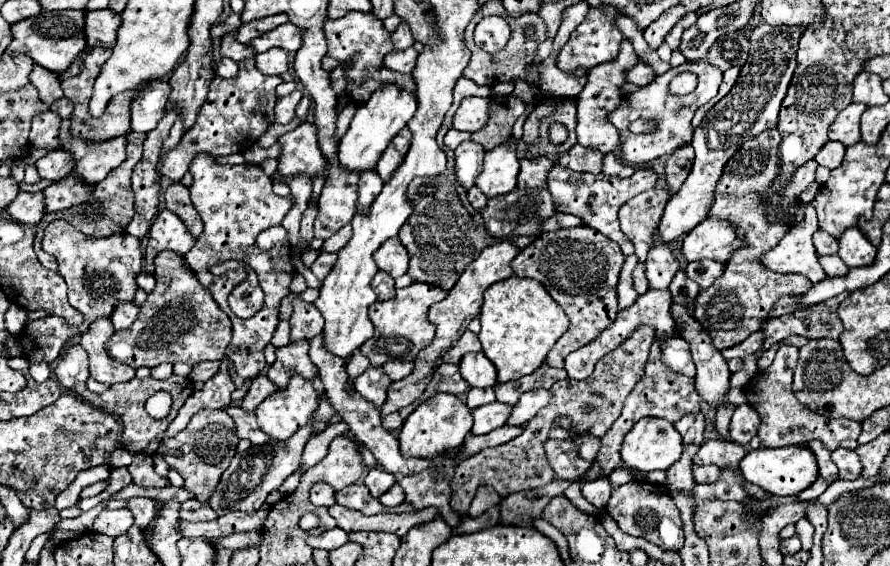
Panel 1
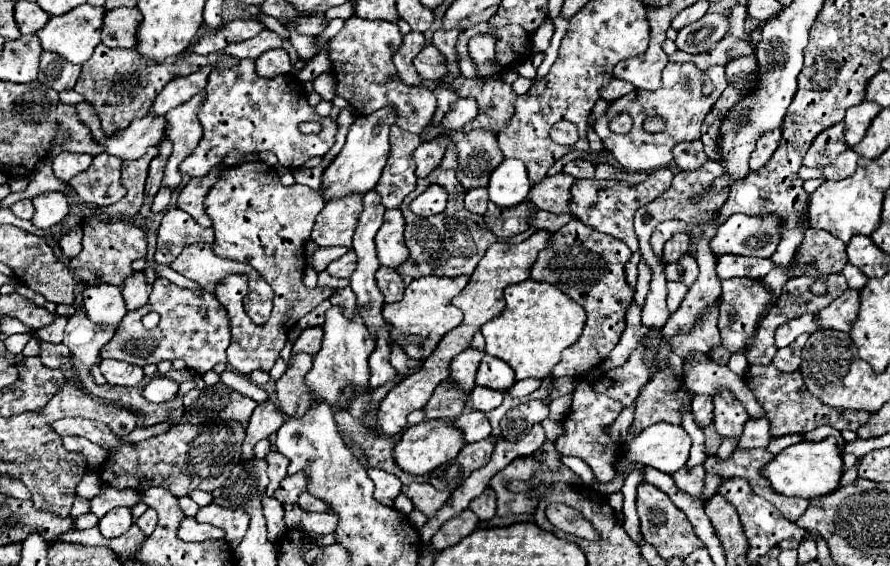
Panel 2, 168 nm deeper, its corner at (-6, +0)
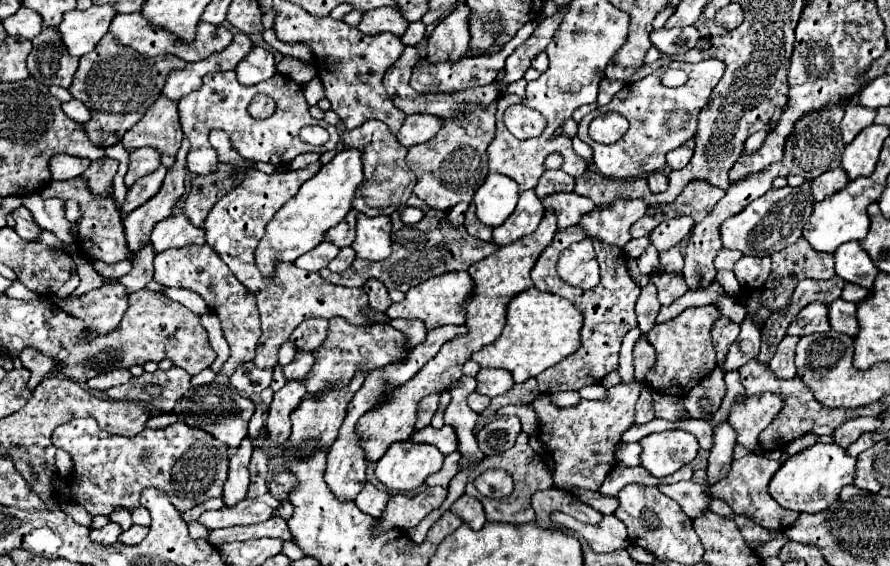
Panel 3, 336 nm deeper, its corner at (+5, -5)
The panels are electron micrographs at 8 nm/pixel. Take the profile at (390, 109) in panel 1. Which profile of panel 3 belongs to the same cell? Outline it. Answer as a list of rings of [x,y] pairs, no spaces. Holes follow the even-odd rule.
[[[356,149],[340,151],[328,165],[320,169],[318,175],[308,179],[298,189],[298,193],[286,205],[282,205],[274,219],[266,225],[266,233],[256,247],[256,265],[260,267],[260,273],[272,279],[276,275],[278,263],[292,263],[300,255],[318,247],[324,241],[324,233],[336,227],[352,209],[352,199],[362,179],[364,171],[360,163],[360,151]]]

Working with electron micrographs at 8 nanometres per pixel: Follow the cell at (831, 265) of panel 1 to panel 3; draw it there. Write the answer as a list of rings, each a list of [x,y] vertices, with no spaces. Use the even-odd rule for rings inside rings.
[[[846,283],[844,289],[842,289],[842,299],[844,301],[852,301],[852,303],[860,303],[864,299],[868,299],[870,295],[870,289],[862,289],[862,287],[856,287],[854,283]]]

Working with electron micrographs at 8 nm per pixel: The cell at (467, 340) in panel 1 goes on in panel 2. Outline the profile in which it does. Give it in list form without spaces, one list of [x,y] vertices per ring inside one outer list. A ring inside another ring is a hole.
[[[469,346],[453,358],[453,362],[449,366],[451,368],[451,378],[455,378],[459,382],[459,386],[463,386],[463,390],[473,390],[475,370],[477,370],[483,356],[485,356],[483,350],[477,350],[477,348]]]

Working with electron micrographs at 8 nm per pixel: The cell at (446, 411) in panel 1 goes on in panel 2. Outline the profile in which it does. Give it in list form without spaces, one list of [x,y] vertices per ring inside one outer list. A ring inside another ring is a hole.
[[[443,418],[425,420],[417,426],[405,428],[403,436],[399,438],[397,446],[393,448],[393,458],[399,464],[399,468],[403,468],[409,474],[429,474],[437,466],[453,460],[463,446],[465,446],[463,432],[451,420],[443,420]]]

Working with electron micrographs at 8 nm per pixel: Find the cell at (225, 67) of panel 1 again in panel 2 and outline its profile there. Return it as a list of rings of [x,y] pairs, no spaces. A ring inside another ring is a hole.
[[[99,44],[93,52],[93,56],[83,64],[81,76],[75,84],[75,92],[79,92],[95,110],[95,114],[101,120],[103,132],[113,134],[115,130],[127,128],[127,124],[135,118],[143,118],[149,112],[151,102],[157,98],[157,94],[165,88],[167,82],[171,82],[177,76],[189,76],[195,70],[201,70],[205,66],[213,68],[233,68],[237,66],[237,58],[223,54],[223,52],[211,52],[207,56],[187,52],[183,58],[175,58],[175,62],[163,62],[163,66],[147,66],[135,50],[121,50],[121,48],[107,48]]]

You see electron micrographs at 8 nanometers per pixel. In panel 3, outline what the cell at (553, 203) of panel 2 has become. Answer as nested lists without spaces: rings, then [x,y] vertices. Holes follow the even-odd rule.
[[[560,193],[560,195],[550,195],[542,199],[542,205],[546,209],[552,209],[558,217],[558,229],[574,227],[580,223],[580,219],[594,209],[592,199],[576,195],[576,193]]]

